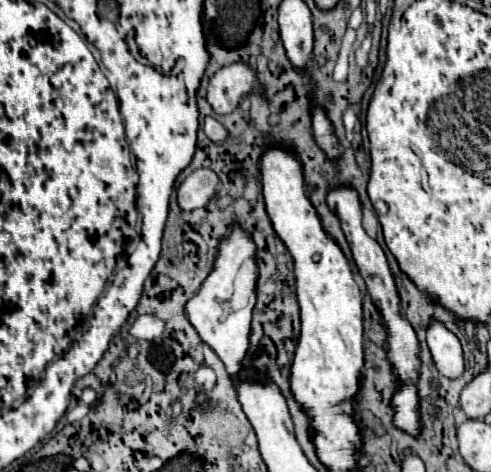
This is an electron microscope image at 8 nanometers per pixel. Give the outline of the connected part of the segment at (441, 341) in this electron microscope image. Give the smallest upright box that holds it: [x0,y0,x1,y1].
[427,320,465,379]

